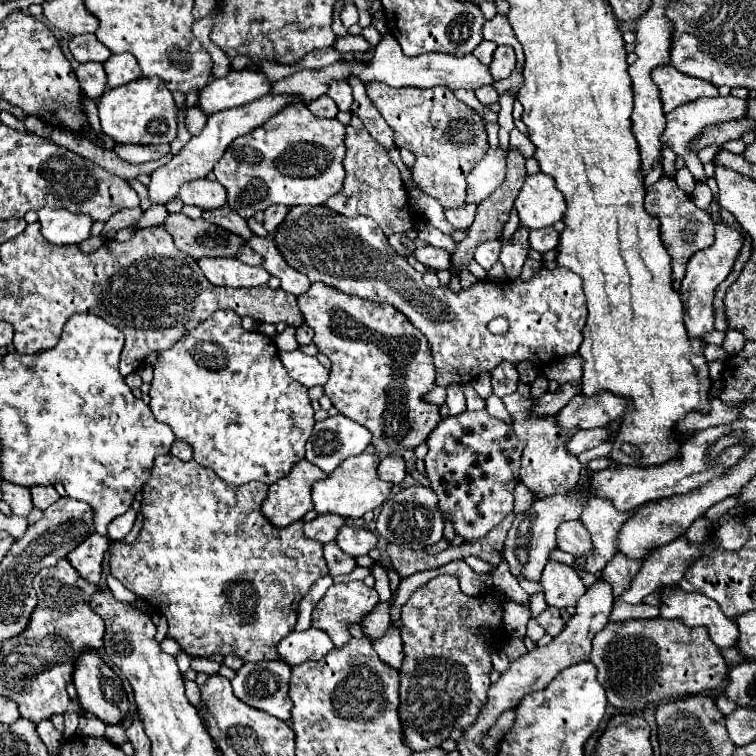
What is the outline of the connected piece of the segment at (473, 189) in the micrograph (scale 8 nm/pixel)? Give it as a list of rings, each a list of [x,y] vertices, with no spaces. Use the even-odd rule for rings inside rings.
[[[488,150],[480,164],[468,174],[468,196],[466,204],[480,204],[486,200],[504,180],[506,154],[502,150]]]

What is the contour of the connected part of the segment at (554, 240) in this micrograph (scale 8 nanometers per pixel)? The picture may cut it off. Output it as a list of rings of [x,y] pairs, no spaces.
[[[542,228],[542,230],[530,232],[530,246],[540,254],[556,248],[558,242],[560,242],[560,234],[554,228]]]

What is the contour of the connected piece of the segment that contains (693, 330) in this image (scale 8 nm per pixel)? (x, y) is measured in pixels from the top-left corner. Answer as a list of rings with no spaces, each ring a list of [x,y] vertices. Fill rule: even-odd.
[[[724,220],[716,222],[714,226],[714,244],[708,246],[706,250],[696,252],[690,260],[688,260],[688,268],[686,268],[686,276],[682,280],[682,300],[686,306],[686,316],[684,316],[684,324],[688,330],[690,338],[702,340],[704,334],[714,330],[714,308],[712,308],[712,296],[714,290],[720,282],[726,280],[726,276],[732,272],[734,260],[740,254],[740,248],[744,244],[744,236],[742,232],[738,232],[736,228],[728,226]]]

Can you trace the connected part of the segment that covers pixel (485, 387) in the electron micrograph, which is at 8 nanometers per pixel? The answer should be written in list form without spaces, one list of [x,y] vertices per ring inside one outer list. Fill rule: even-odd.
[[[486,372],[484,376],[478,376],[476,380],[472,380],[472,386],[476,388],[476,392],[478,392],[482,398],[488,398],[488,396],[492,394],[490,380],[492,380],[492,374],[490,374],[490,372]]]

